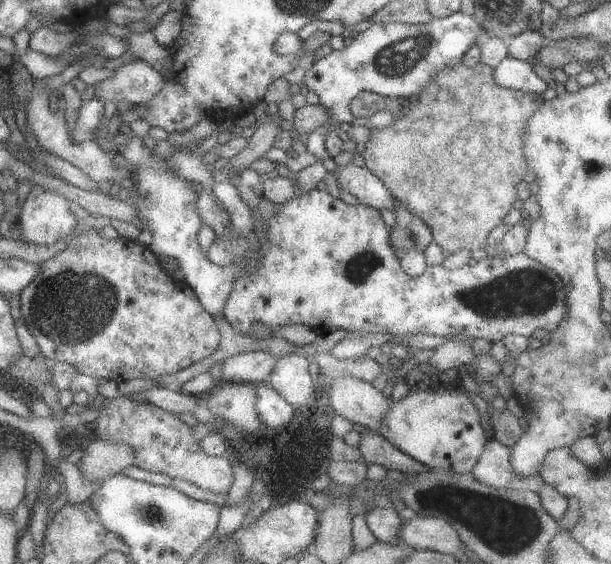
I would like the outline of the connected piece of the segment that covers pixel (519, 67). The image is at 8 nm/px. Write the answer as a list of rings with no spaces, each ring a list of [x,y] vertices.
[[[509,56],[494,68],[492,77],[500,87],[516,91],[541,95],[547,90],[547,83],[533,70],[530,61],[522,61]]]

